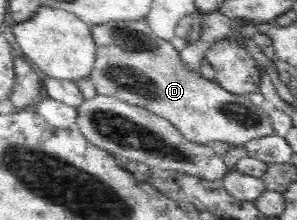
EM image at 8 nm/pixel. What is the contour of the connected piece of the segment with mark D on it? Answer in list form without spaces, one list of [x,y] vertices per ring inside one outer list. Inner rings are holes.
[[[147,18],[138,21],[108,22],[99,26],[89,24],[96,41],[97,58],[88,77],[100,95],[114,96],[126,103],[143,107],[168,120],[188,140],[194,143],[223,141],[242,146],[251,139],[268,137],[275,133],[268,112],[243,95],[226,91],[214,79],[206,79],[198,69],[183,62],[179,51],[168,40],[162,40],[148,25]]]

